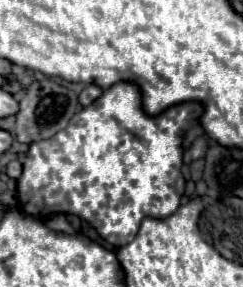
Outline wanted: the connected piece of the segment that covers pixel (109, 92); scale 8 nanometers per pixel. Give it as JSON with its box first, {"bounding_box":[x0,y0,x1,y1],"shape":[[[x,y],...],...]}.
{"bounding_box":[17,81,203,247],"shape":[[[121,81],[111,85],[89,107],[75,113],[65,129],[61,129],[51,139],[37,141],[29,147],[27,159],[23,163],[23,175],[17,181],[19,203],[23,211],[29,215],[75,213],[89,221],[111,245],[123,247],[131,243],[147,215],[167,217],[177,211],[185,189],[185,179],[181,175],[183,137],[191,123],[201,115],[203,105],[199,101],[179,103],[159,115],[147,115],[141,103],[141,91],[135,83]]]}

